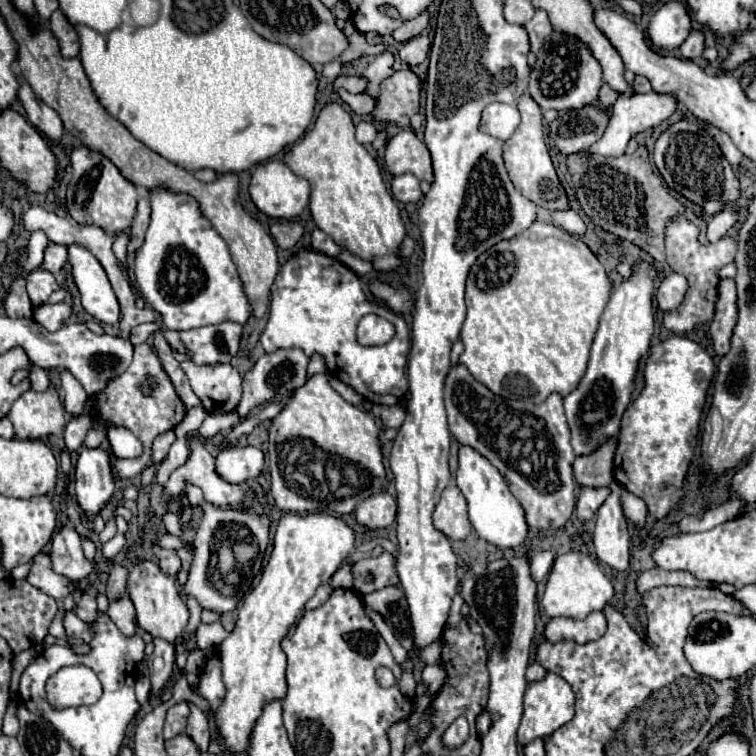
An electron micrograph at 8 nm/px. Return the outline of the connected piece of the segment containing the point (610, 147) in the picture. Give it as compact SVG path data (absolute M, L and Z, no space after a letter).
M653 90L647 92L647 94L633 94L631 98L619 96L613 110L611 110L605 134L587 152L589 154L611 154L611 156L617 156L615 152L619 152L619 156L621 156L625 152L625 148L627 148L627 142L633 136L637 136L637 134L641 134L641 132L645 132L649 128L657 128L661 122L669 120L675 114L675 110L677 110L675 98L667 98L667 94L655 94Z

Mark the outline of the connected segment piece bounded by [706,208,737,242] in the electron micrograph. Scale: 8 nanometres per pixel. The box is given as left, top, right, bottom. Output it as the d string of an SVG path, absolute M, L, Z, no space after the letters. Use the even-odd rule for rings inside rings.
M727 208L723 212L719 212L717 216L711 218L711 222L707 224L707 233L706 236L710 242L717 242L717 240L726 236L727 232L735 224L735 214L729 212Z

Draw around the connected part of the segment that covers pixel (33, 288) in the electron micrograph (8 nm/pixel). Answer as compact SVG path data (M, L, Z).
M41 268L31 270L25 276L25 280L27 280L27 292L31 294L31 300L35 304L45 302L49 298L49 294L53 294L59 288L57 282L55 282L55 276L47 270L41 270Z

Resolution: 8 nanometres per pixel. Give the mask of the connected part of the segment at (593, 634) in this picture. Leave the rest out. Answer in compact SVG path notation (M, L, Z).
M593 612L585 620L571 620L571 618L551 618L545 626L545 638L549 642L563 642L575 640L579 644L587 644L599 640L607 630L607 620L603 612Z

